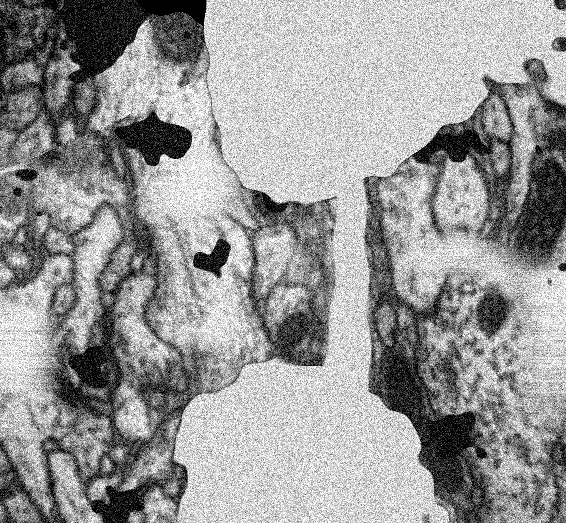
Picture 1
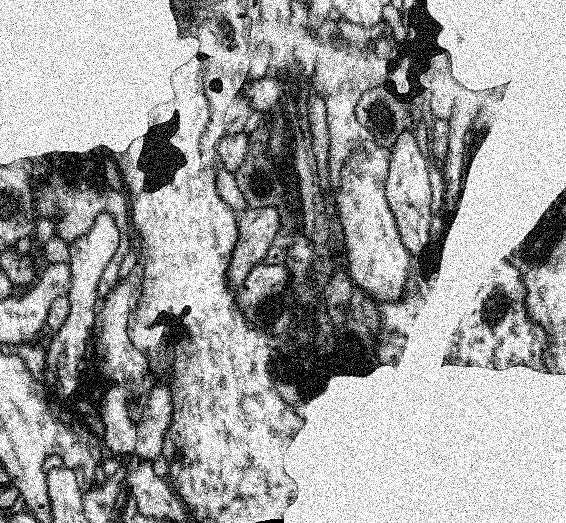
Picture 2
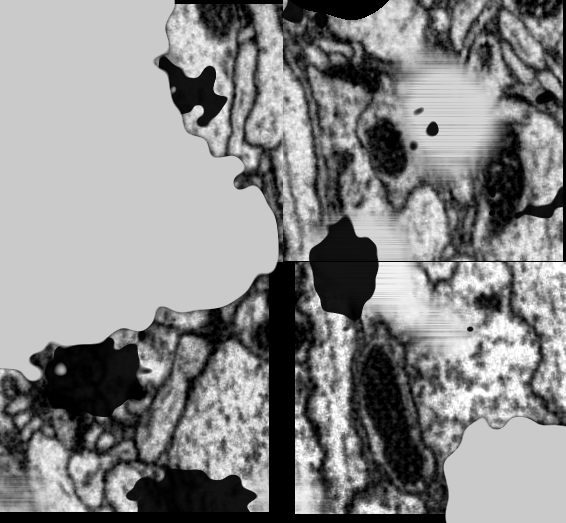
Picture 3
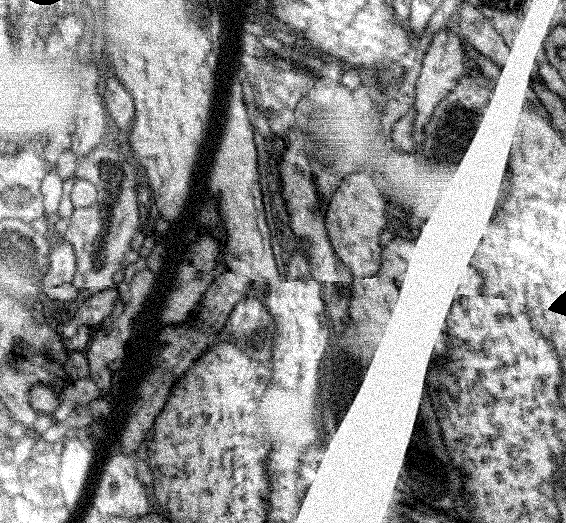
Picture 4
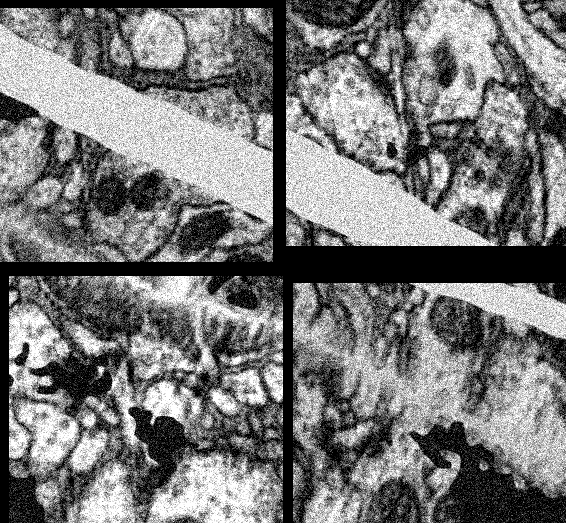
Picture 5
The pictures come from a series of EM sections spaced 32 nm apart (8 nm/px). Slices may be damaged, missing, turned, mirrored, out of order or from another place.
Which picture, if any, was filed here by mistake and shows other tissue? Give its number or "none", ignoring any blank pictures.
5

